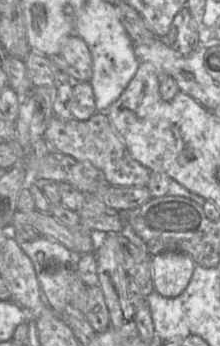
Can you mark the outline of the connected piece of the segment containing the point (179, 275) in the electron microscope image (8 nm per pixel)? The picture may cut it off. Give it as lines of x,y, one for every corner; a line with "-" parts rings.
163,252
152,258
154,290
168,298
179,296
188,286
196,263
182,252

